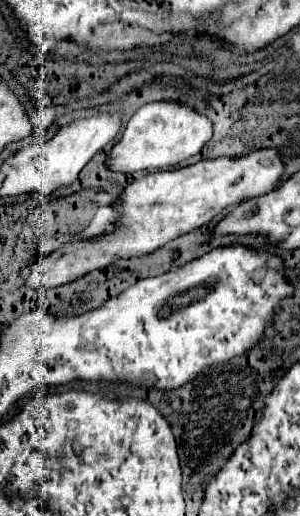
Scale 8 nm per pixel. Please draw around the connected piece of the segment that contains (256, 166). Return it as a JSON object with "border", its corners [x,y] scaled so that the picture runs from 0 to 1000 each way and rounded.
{"border":[[[920,287],[907,291],[847,291],[827,302],[800,306],[720,306],[673,310],[660,318],[513,333],[447,349],[393,384],[400,411],[380,426],[380,442],[333,453],[320,469],[293,469],[273,481],[240,488],[213,488],[187,508],[140,508],[160,488],[127,481],[120,504],[107,508],[100,531],[80,539],[80,550],[127,562],[173,562],[207,550],[233,550],[287,535],[313,523],[347,523],[373,516],[387,504],[487,496],[513,484],[540,481],[567,465],[613,457],[667,438],[693,434],[713,419],[727,419],[760,399],[800,395],[827,384],[860,384],[933,357],[933,337],[947,318],[933,314],[933,298]]]}

